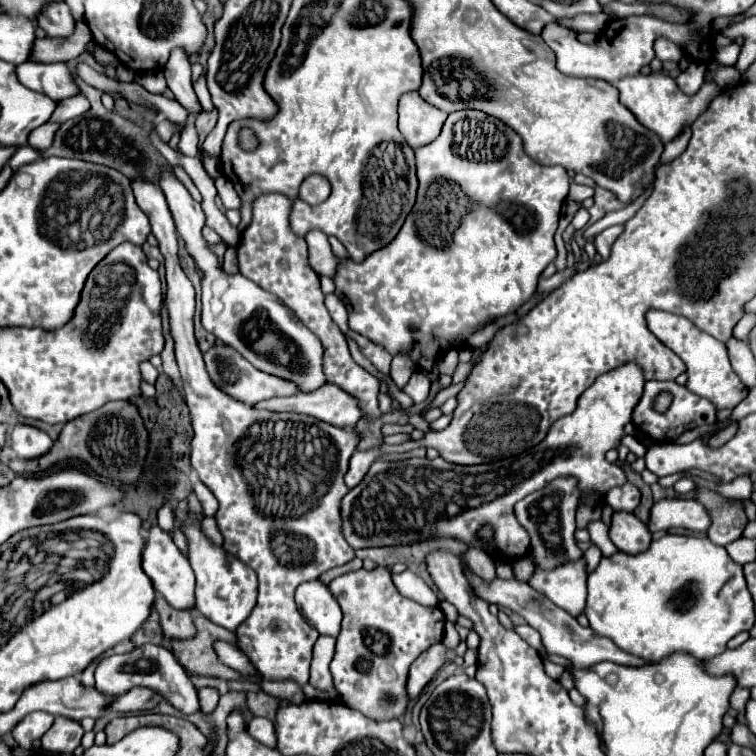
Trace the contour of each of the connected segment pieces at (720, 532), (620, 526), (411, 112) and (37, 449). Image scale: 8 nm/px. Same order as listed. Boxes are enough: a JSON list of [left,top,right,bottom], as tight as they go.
[[697,488,747,546],[609,512,651,554],[399,90,447,148],[11,426,53,460]]

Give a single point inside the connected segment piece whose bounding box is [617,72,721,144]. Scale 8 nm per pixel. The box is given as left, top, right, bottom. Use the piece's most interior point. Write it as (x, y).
(655, 100)

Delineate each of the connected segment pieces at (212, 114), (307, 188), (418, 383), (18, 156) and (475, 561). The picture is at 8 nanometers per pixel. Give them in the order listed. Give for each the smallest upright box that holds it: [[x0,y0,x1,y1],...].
[[195,109,218,151],[299,174,331,206],[407,374,431,404],[9,146,39,172],[465,548,495,582]]

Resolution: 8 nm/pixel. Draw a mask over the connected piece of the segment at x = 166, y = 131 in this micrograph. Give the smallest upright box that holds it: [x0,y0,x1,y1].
[156,119,179,143]

